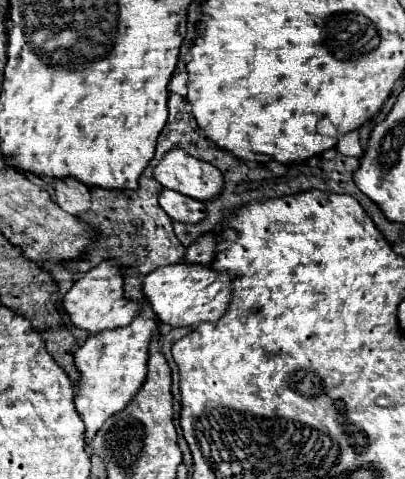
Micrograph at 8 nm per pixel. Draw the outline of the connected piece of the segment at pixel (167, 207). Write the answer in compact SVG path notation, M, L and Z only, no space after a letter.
M163 188L161 196L159 196L159 204L169 214L169 218L175 222L197 224L205 218L205 204L203 202L183 196L179 192L167 190L167 188Z

